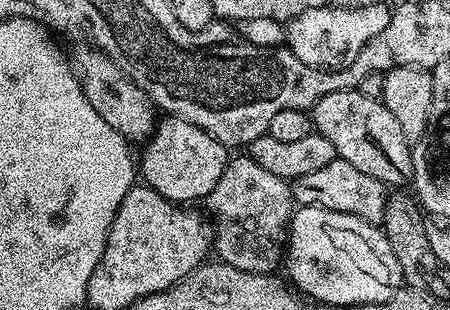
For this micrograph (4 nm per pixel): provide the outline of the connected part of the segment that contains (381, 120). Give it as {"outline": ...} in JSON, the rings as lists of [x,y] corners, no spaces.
{"outline":[[[359,89],[326,93],[326,97],[312,106],[310,114],[315,134],[326,137],[326,141],[334,145],[337,156],[350,161],[354,169],[370,177],[378,177],[378,181],[392,189],[400,189],[403,183],[413,182],[413,144],[406,141],[398,121],[394,121],[390,109],[386,109],[380,99],[364,96]]]}

